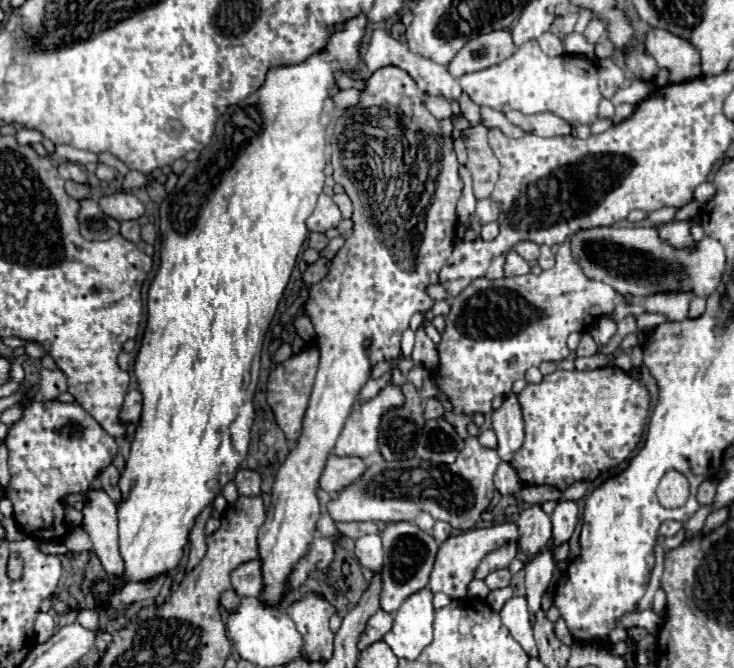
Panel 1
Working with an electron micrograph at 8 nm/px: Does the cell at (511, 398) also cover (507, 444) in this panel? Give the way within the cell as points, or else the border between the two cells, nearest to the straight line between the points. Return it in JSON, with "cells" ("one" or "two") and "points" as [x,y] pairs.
{"cells":"one","points":[[501,424]]}

